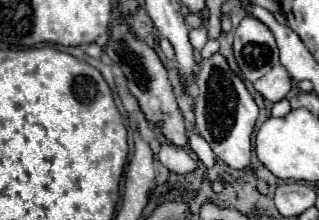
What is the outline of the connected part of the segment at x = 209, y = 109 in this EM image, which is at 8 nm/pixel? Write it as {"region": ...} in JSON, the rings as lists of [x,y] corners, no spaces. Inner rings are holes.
{"region":[[[215,53],[209,59],[201,59],[193,75],[197,95],[195,95],[195,133],[199,133],[213,149],[215,157],[221,159],[235,171],[249,169],[251,157],[251,133],[257,121],[257,103],[247,91],[245,83],[231,71],[227,59]]]}

